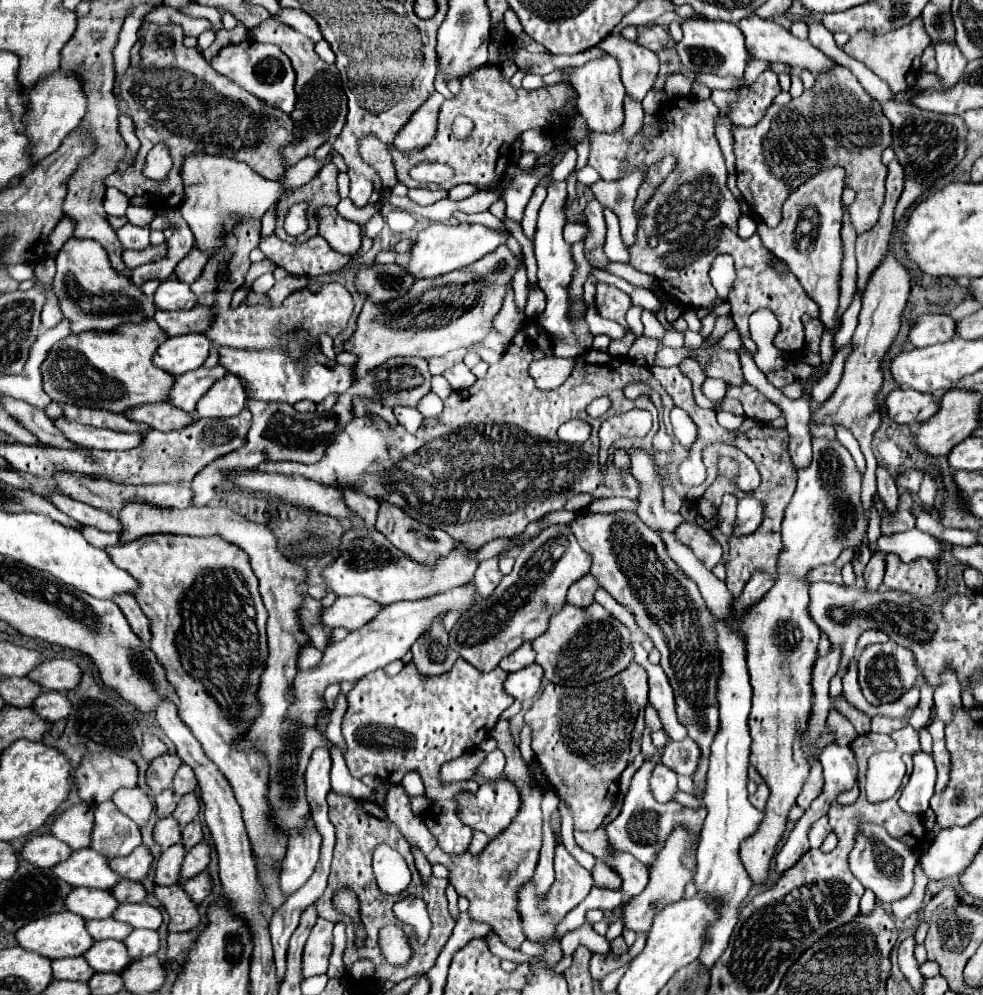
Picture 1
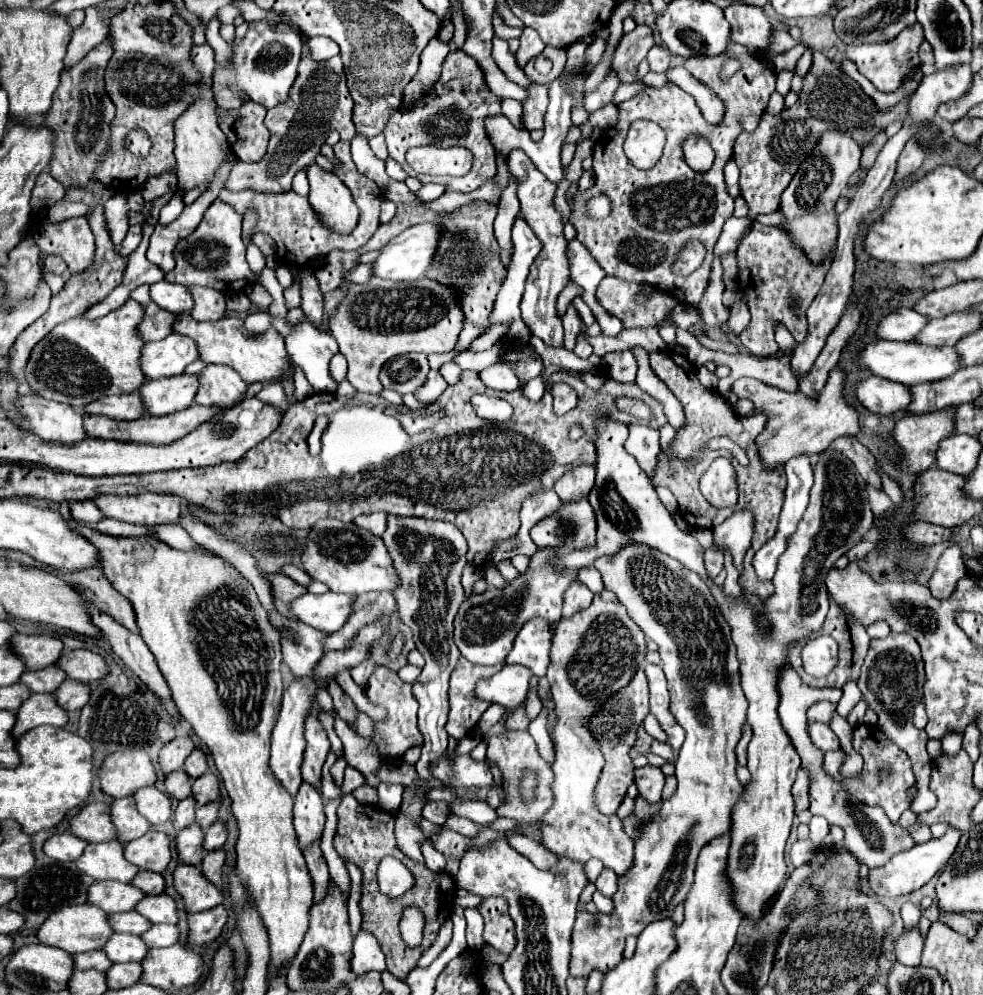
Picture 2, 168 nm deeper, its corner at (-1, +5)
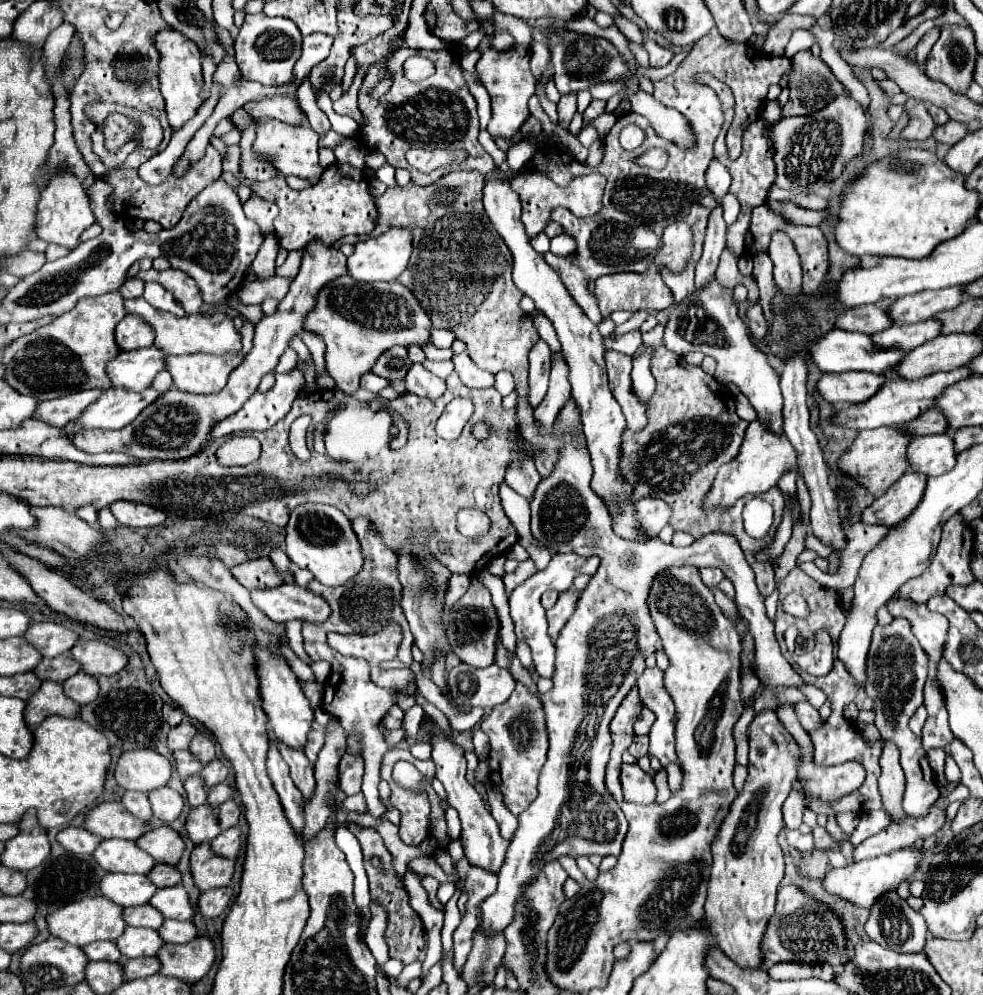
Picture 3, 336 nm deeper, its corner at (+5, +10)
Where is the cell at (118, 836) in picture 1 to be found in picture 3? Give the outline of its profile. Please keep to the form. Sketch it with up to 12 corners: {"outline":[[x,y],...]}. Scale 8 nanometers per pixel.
{"outline":[[126,791],[120,801],[126,811],[152,819],[146,793]]}

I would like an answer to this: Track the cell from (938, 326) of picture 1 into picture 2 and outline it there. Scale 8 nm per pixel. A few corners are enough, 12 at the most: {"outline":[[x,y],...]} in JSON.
{"outline":[[898,308],[880,320],[882,340],[910,342],[928,318]]}

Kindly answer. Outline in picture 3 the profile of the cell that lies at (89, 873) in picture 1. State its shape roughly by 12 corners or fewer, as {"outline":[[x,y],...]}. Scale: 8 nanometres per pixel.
{"outline":[[126,839],[92,857],[108,873],[148,873],[154,859]]}

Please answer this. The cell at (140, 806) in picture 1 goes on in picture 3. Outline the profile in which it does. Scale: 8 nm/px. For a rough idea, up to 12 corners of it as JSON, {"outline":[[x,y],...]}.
{"outline":[[160,787],[148,793],[154,819],[170,825],[184,799]]}

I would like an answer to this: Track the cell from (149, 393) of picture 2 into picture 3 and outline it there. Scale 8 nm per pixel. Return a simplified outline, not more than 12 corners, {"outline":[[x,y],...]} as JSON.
{"outline":[[112,387],[68,425],[122,429],[164,393]]}

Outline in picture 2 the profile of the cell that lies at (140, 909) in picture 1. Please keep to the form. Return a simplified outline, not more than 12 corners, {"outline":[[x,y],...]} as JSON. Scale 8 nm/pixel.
{"outline":[[168,894],[144,896],[136,912],[152,924],[176,924]]}

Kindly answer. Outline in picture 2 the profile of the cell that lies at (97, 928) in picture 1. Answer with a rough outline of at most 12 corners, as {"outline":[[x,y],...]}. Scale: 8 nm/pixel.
{"outline":[[134,910],[110,914],[116,932],[142,936],[152,926]]}

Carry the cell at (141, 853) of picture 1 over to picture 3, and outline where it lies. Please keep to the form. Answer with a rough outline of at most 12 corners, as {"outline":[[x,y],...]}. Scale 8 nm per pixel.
{"outline":[[168,825],[146,831],[136,845],[156,863],[176,865],[184,841]]}

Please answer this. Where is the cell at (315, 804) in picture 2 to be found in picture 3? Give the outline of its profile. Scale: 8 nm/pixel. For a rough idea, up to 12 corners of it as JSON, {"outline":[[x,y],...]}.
{"outline":[[280,745],[290,777],[308,803],[316,791],[314,769],[304,753]]}

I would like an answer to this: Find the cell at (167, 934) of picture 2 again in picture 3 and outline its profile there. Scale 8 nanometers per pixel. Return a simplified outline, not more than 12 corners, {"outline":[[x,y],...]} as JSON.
{"outline":[[166,919],[158,935],[166,943],[196,939],[192,921]]}

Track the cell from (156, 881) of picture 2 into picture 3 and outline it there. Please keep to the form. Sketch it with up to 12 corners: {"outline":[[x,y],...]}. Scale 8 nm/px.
{"outline":[[154,865],[146,875],[156,887],[174,887],[180,873],[172,865]]}

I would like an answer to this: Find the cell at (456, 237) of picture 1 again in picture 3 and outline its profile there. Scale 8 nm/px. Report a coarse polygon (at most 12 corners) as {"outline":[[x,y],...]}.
{"outline":[[392,227],[356,243],[356,281],[396,281],[412,255],[412,233]]}

